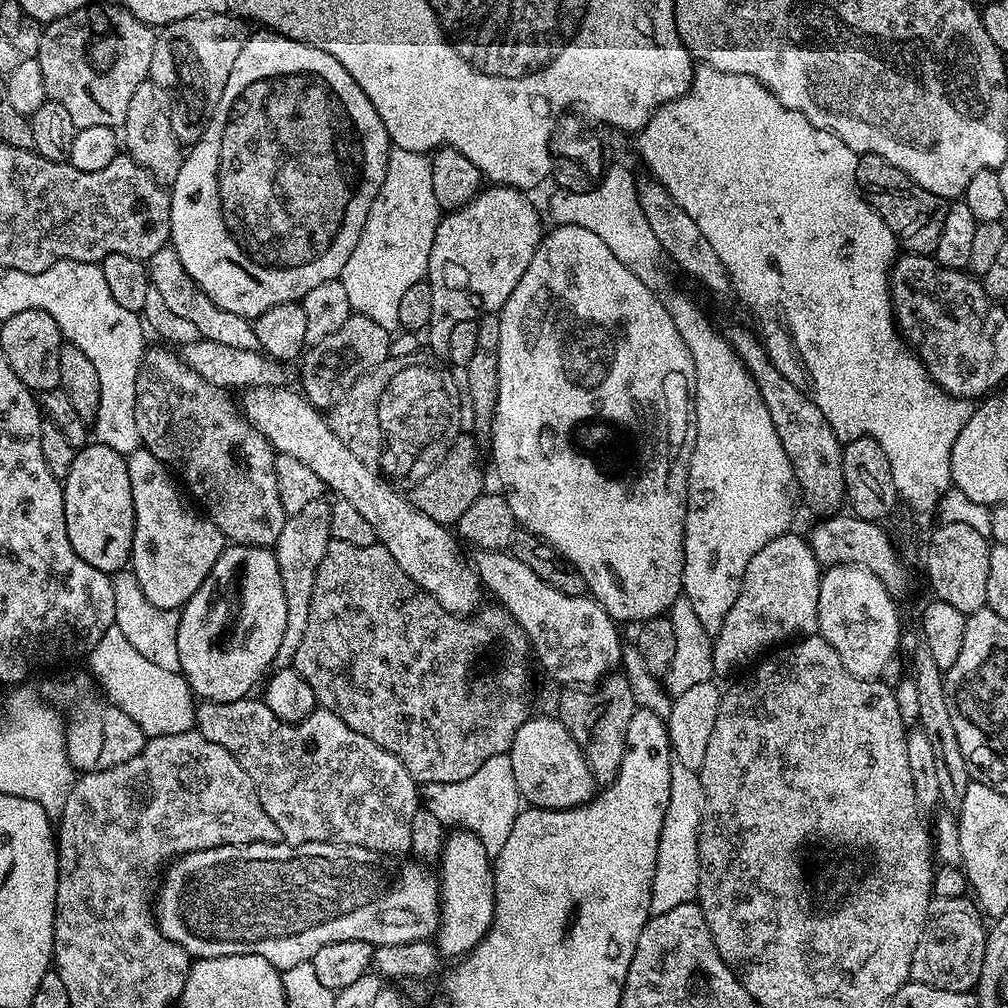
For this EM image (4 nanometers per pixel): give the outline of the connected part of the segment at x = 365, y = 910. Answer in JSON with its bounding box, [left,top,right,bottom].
[154,844,440,970]

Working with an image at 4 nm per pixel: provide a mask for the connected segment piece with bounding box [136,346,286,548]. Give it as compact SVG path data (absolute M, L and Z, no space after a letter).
M149 347L138 370L136 387L136 421L140 443L154 453L181 481L188 483L193 501L201 500L208 509L206 515L222 530L225 541L232 544L249 544L259 548L275 545L286 513L278 494L276 477L277 451L252 423L244 419L241 409L232 405L227 391L202 378L185 362L183 355L176 356L171 347Z

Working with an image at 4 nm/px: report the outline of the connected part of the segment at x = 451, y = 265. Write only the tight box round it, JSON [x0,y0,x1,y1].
[426,186,542,353]

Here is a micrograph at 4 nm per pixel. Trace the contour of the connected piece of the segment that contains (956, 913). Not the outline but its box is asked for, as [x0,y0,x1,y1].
[911,895,985,992]

